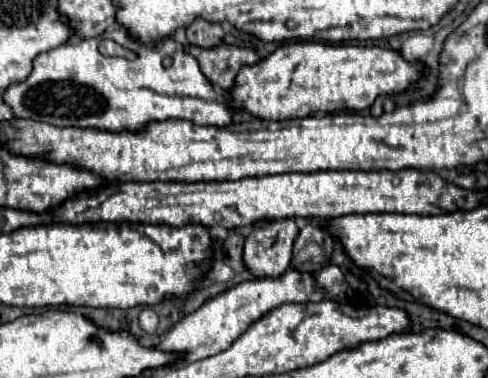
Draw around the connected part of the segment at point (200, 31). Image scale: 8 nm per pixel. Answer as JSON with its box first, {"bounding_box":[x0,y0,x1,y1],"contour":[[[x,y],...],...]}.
{"bounding_box":[186,19,224,47],"contour":[[[196,19],[192,21],[192,25],[186,27],[186,37],[190,41],[190,45],[198,45],[198,47],[216,47],[222,43],[224,31],[220,23],[210,23],[204,19]]]}

